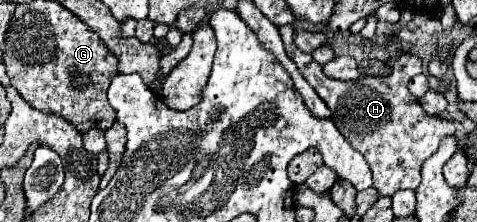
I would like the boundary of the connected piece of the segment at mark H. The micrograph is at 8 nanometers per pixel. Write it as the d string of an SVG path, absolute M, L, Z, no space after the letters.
M291 24L281 26L279 32L283 36L287 56L297 64L303 78L327 104L339 132L343 132L349 144L365 156L373 172L373 186L379 190L379 196L393 196L397 190L405 188L415 190L421 182L419 170L423 162L435 154L435 150L443 142L443 136L455 134L455 124L451 120L429 116L421 108L417 98L407 90L409 80L423 70L421 58L413 54L403 54L393 64L393 70L387 76L365 76L355 82L339 82L327 78L323 74L323 66L317 64L311 54L301 52L293 44Z

